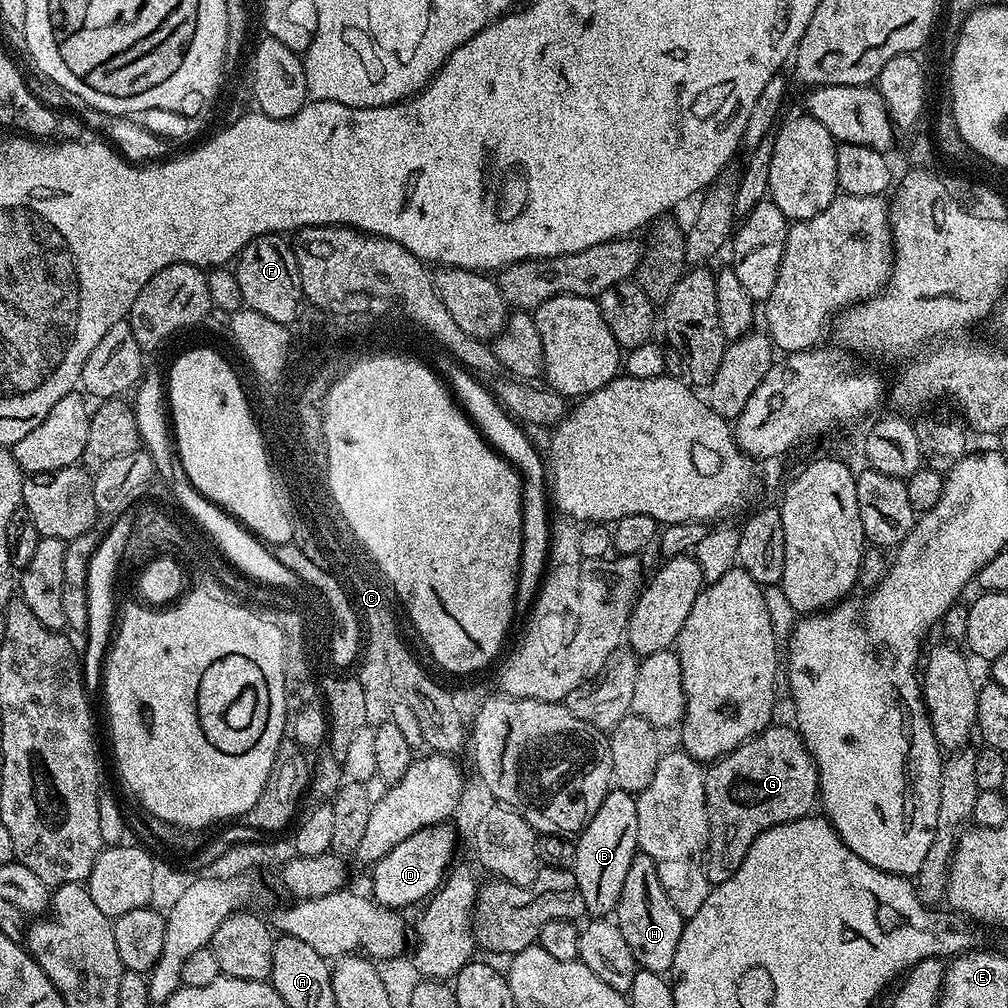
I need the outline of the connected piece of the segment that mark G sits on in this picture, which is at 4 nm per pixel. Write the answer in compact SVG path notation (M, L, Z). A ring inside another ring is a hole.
M769 726L764 731L759 732L754 738L747 740L742 746L738 746L730 754L721 756L705 771L704 781L706 782L706 806L708 807L708 850L704 861L704 873L708 876L709 885L715 886L726 882L726 878L730 878L738 870L738 866L742 866L742 858L746 858L746 854L750 850L750 846L754 846L754 838L758 838L758 834L762 834L766 830L770 830L779 824L785 824L791 820L800 820L803 816L809 815L817 807L818 797L820 795L820 779L818 778L818 770L816 764L812 761L812 756L808 753L808 748L804 744L804 739L796 731L795 727L776 728L777 726Z

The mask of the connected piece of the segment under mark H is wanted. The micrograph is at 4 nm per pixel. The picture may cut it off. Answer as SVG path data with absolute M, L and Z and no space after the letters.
M637 854L630 862L626 882L622 882L622 894L614 913L614 922L622 930L622 938L626 938L626 946L630 946L637 965L651 972L671 973L684 921L685 917L674 910L674 902L666 898L666 890L662 890L662 882L658 882L658 870L654 870L654 862L649 856Z

